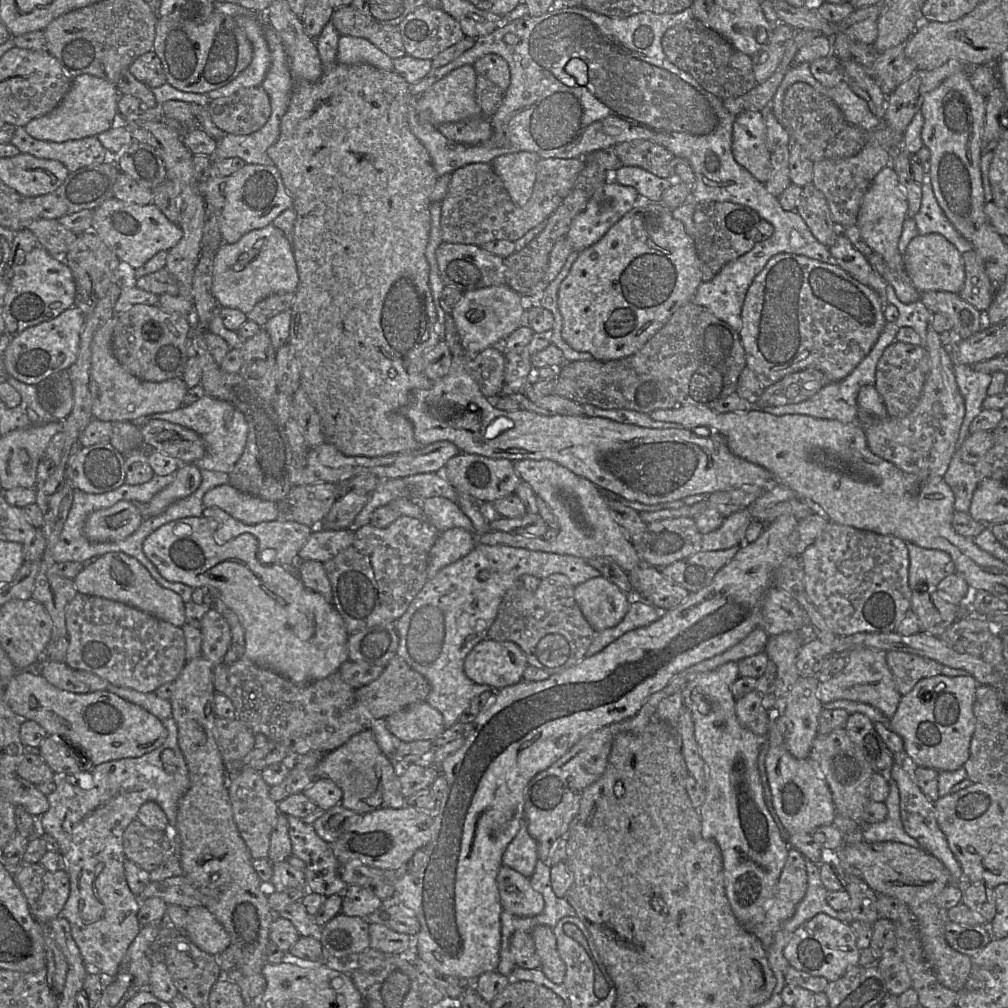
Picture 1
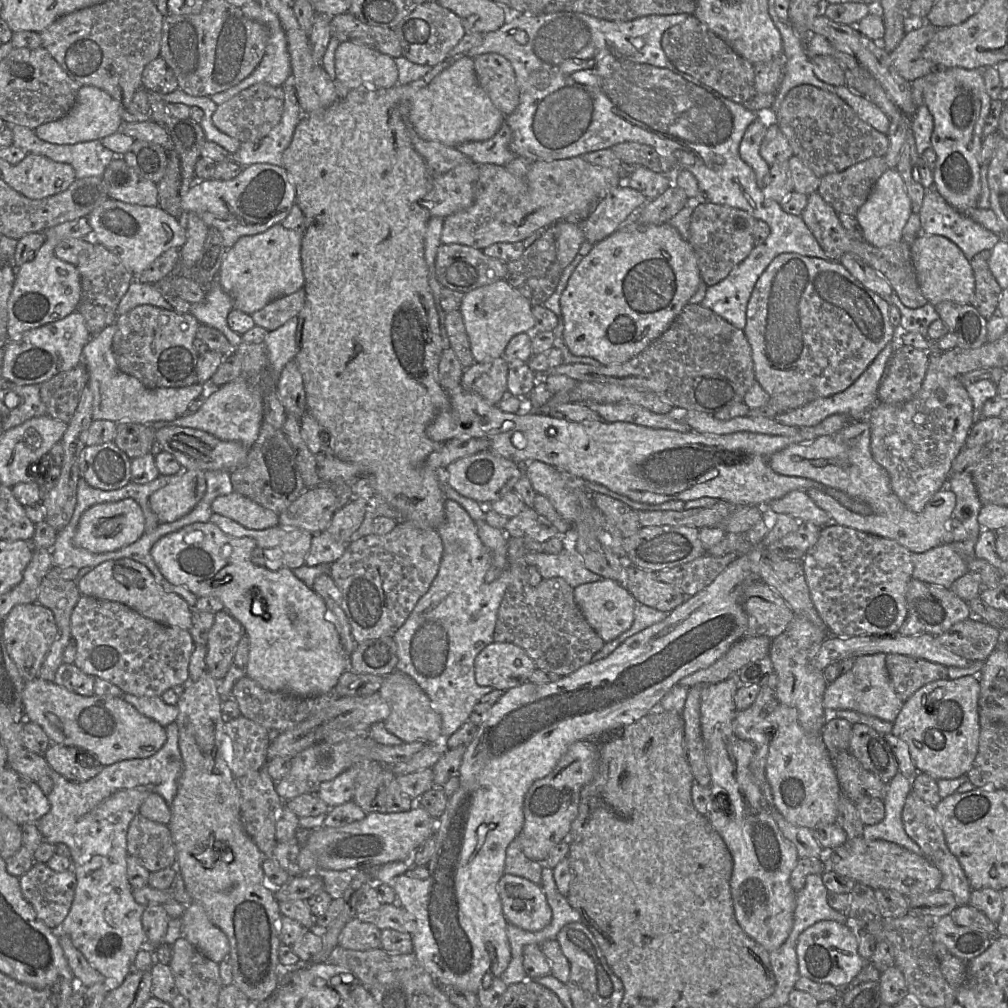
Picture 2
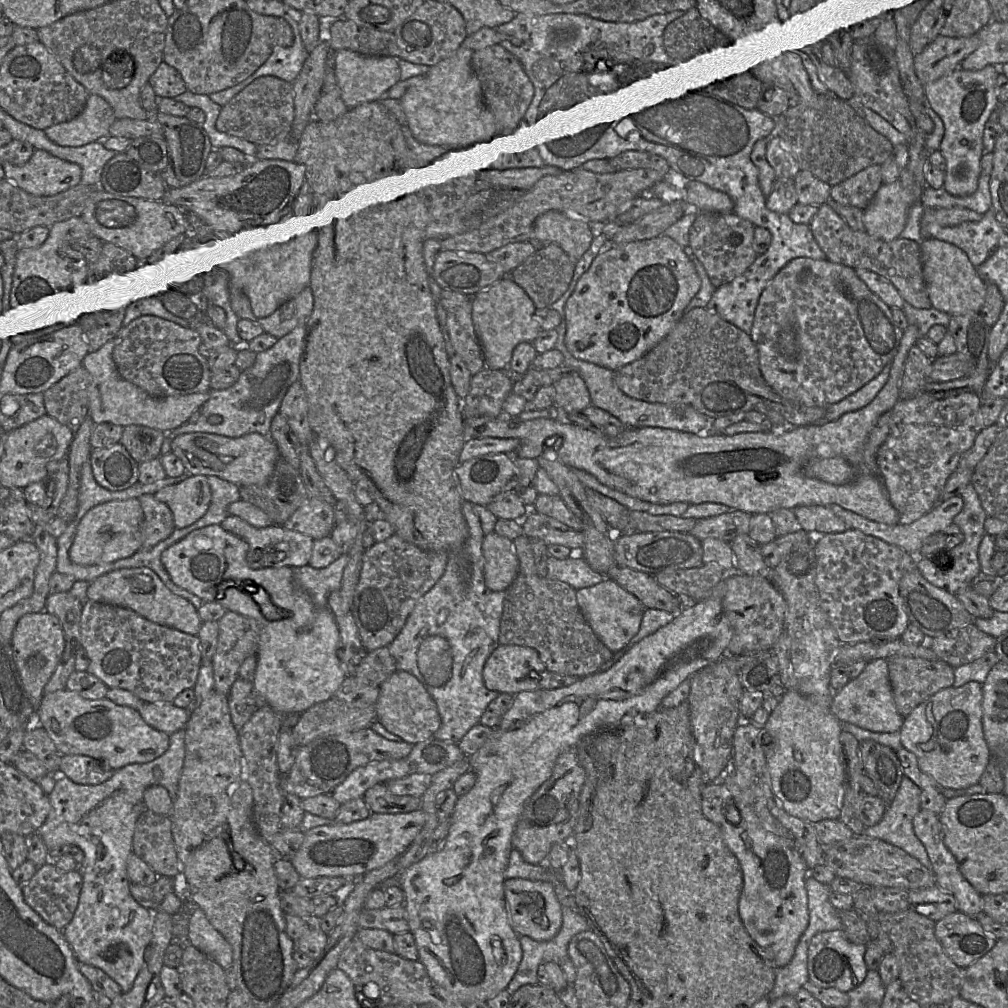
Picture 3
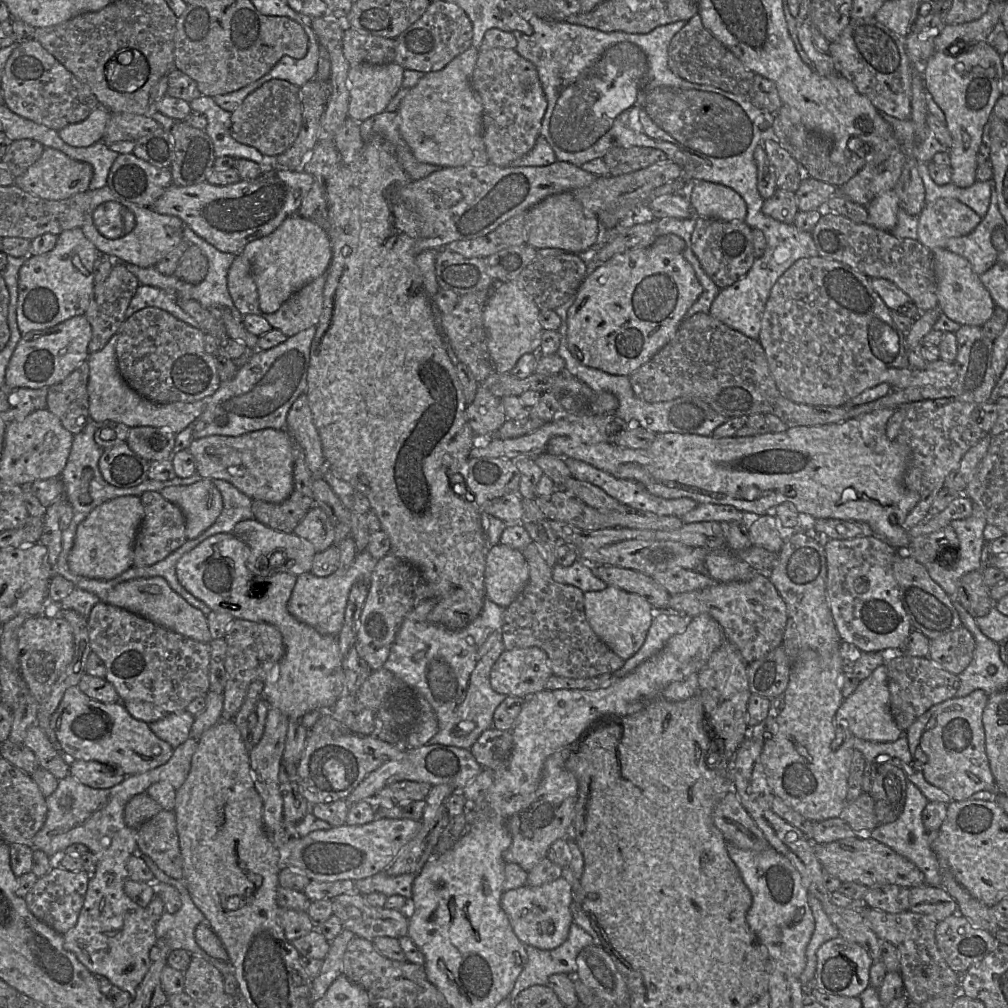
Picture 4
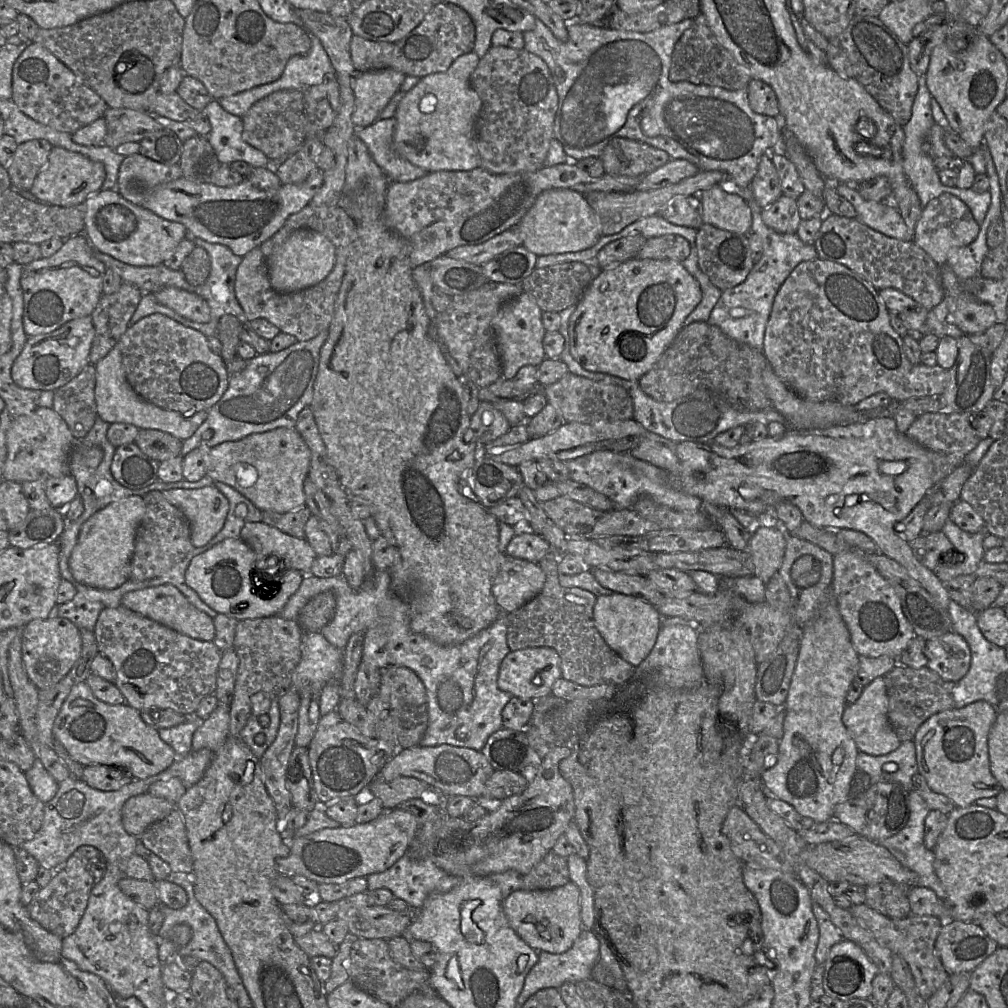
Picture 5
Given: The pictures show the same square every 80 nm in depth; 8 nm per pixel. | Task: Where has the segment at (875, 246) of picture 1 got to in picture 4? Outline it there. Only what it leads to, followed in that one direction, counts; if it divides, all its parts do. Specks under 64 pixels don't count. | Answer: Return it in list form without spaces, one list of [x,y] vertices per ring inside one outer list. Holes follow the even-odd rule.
[[[893,189],[876,195],[866,208],[867,224],[886,232],[895,227],[900,206]]]

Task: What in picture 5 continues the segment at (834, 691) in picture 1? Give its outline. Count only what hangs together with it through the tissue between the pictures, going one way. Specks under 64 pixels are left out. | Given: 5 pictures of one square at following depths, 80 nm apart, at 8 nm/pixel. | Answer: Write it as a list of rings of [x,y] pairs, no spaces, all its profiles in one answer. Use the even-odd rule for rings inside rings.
[[[877,677],[863,687],[856,702],[847,705],[842,715],[842,722],[854,740],[859,752],[871,756],[887,755],[900,746],[901,742],[888,720],[888,697],[884,677]]]

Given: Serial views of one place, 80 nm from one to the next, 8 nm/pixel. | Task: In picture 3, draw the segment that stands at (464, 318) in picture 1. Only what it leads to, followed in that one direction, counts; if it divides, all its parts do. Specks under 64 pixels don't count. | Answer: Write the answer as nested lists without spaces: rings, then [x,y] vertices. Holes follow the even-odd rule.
[[[510,277],[497,280],[471,297],[472,321],[477,334],[485,366],[506,370],[515,346],[521,342],[532,343],[542,330],[535,316],[535,305],[525,291]]]

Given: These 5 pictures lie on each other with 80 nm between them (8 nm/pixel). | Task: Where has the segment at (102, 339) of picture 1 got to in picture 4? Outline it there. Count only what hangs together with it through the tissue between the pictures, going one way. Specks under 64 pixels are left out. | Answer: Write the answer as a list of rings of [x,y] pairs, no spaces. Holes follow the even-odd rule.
[[[118,334],[113,335],[107,344],[99,351],[89,353],[89,379],[87,391],[89,396],[90,420],[98,423],[114,421],[128,427],[151,426],[166,429],[178,434],[198,418],[204,411],[208,398],[195,402],[172,402],[158,404],[152,402],[134,391],[122,378],[116,358],[116,343]]]

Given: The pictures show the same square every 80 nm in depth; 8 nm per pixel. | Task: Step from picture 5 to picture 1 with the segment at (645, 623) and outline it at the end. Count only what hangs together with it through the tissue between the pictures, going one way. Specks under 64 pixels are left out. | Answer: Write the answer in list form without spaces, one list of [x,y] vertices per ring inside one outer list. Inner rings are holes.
[[[603,576],[589,579],[574,589],[574,598],[581,613],[596,632],[620,623],[633,595],[622,592]]]

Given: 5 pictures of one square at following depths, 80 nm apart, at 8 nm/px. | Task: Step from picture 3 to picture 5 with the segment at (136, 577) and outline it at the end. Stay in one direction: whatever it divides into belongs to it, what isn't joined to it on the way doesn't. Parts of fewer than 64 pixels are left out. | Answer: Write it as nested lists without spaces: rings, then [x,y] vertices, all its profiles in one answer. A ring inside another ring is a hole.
[[[163,584],[127,592],[121,599],[121,606],[190,638],[204,642],[211,642],[215,638],[215,627],[212,618],[192,605],[171,584]]]

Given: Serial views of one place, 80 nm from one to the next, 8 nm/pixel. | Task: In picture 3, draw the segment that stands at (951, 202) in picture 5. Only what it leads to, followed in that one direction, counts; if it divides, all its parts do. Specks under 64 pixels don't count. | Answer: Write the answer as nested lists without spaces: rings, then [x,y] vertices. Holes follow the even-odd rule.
[[[965,207],[925,208],[921,218],[922,239],[931,237],[929,226],[937,224],[942,227],[957,226],[963,222],[980,221],[983,215]]]

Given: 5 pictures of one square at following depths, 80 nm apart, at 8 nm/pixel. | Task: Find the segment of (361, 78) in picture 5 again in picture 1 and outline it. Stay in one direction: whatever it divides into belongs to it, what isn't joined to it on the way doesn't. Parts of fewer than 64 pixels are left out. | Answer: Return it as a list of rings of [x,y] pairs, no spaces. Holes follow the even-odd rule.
[[[340,35],[337,61],[340,64],[370,64],[384,71],[395,71],[393,59],[363,38]]]

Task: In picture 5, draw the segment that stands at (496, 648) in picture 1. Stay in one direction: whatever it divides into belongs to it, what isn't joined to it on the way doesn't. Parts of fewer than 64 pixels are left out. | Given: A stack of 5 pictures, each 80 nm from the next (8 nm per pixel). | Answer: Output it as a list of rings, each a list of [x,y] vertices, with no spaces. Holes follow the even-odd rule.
[[[529,647],[510,651],[499,668],[497,685],[514,697],[537,701],[551,694],[553,684],[562,677],[561,659],[551,647]]]

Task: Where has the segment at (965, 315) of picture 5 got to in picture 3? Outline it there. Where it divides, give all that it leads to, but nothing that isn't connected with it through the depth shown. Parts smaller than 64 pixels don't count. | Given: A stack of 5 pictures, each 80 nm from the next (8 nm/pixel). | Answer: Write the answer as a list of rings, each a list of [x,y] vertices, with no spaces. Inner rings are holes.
[[[933,237],[922,239],[919,244],[923,278],[932,307],[950,316],[980,313],[985,301],[986,286],[966,253],[951,243]]]

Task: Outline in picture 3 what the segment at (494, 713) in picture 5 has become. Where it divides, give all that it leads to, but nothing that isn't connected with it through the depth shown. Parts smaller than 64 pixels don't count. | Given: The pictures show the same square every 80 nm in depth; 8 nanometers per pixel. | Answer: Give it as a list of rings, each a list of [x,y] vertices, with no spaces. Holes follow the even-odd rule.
[[[463,501],[463,516],[472,530],[473,536],[467,537],[461,559],[453,560],[453,553],[445,571],[436,584],[416,603],[405,625],[389,645],[391,655],[396,661],[396,670],[413,675],[434,700],[441,718],[441,726],[433,738],[458,743],[476,724],[489,703],[500,693],[489,690],[483,681],[483,668],[491,653],[500,645],[500,621],[503,612],[506,591],[491,591],[484,581],[485,559],[483,554],[484,532],[480,519],[473,510],[473,504]],[[347,554],[341,556],[329,566],[321,569],[309,565],[292,568],[298,585],[319,607],[327,607],[328,597],[334,591],[340,591],[344,569],[349,562]]]

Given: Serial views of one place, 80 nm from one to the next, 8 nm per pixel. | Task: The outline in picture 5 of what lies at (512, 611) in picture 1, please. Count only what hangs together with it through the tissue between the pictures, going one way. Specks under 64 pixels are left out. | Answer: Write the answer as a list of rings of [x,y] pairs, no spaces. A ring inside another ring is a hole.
[[[553,552],[547,554],[539,566],[544,571],[546,580],[542,590],[530,601],[507,615],[507,644],[511,651],[529,647],[551,647],[561,659],[562,678],[582,686],[612,684],[620,687],[634,678],[635,667],[615,653],[604,641],[596,629],[593,619],[594,605],[597,599],[590,591],[571,587],[562,587],[559,583],[558,556]]]

